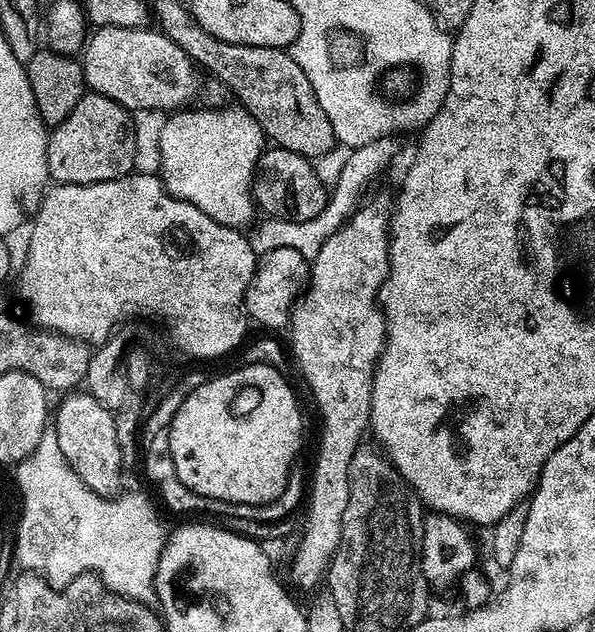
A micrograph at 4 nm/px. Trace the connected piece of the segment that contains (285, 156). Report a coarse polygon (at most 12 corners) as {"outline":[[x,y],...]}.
{"outline":[[264,148],[253,201],[271,219],[308,221],[329,196],[308,158]]}

